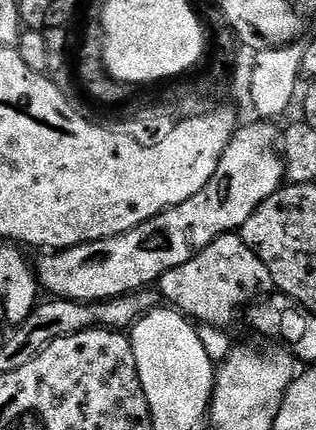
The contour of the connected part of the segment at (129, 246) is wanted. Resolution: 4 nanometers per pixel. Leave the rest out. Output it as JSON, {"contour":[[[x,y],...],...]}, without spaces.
{"contour":[[[257,121],[247,127],[239,126],[230,138],[228,149],[220,157],[220,165],[216,165],[216,173],[212,173],[212,181],[200,189],[200,193],[175,207],[162,211],[154,219],[136,225],[123,235],[104,237],[100,241],[81,243],[75,247],[65,247],[63,251],[50,251],[39,263],[36,263],[38,282],[43,292],[60,299],[75,299],[77,303],[96,303],[103,299],[115,299],[121,295],[130,295],[157,284],[158,278],[168,269],[176,269],[176,265],[184,265],[184,261],[192,261],[196,253],[203,247],[212,245],[222,235],[237,232],[248,221],[258,206],[266,201],[272,193],[278,191],[284,183],[284,160],[279,151],[280,131],[270,121]]]}

